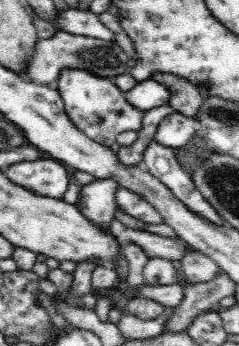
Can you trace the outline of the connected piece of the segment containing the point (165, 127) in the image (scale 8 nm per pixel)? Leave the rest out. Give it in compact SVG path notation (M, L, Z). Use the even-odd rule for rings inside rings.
M171 112L159 122L152 143L167 148L176 148L183 145L189 137L193 137L193 133L198 129L199 125L189 117Z

